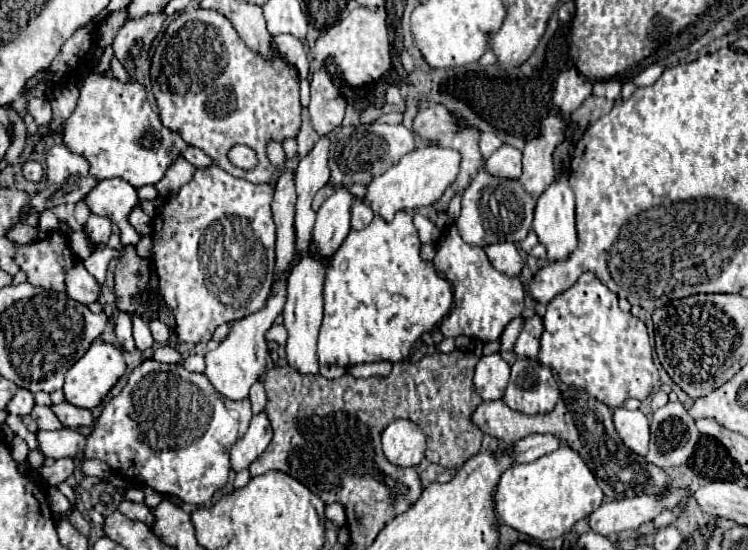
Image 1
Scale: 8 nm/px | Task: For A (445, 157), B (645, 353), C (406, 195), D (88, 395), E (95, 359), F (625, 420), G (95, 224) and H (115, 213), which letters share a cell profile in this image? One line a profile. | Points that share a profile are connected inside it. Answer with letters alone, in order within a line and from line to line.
A C
B
D E
F
G
H

